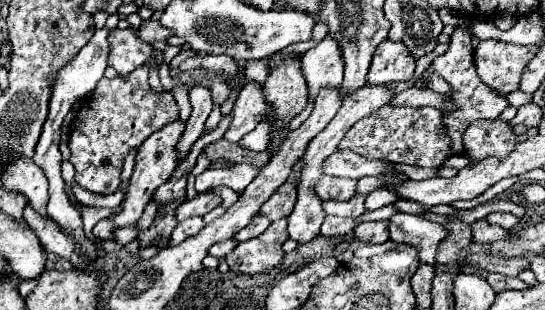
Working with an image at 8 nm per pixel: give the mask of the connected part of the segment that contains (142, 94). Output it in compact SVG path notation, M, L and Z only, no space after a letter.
M148 66L128 76L102 78L92 94L80 102L70 124L70 162L76 168L74 182L88 192L114 194L120 186L120 172L126 154L138 148L150 134L178 118L178 106L170 92L154 92L148 84Z

